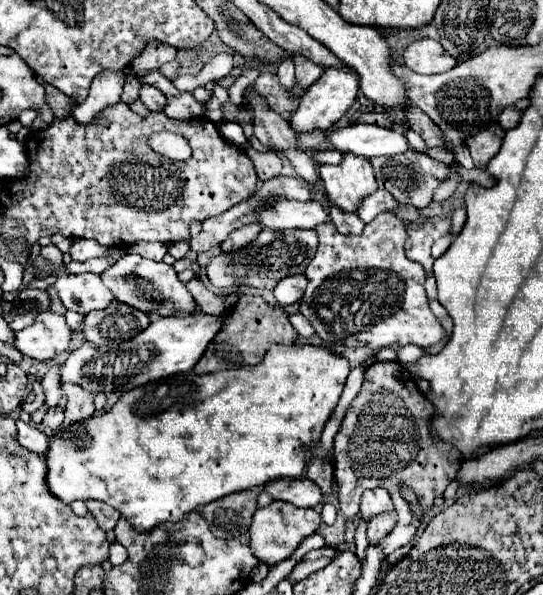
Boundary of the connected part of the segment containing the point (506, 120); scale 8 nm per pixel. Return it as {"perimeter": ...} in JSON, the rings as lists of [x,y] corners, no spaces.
{"perimeter":[[[515,105],[505,107],[505,111],[501,111],[501,115],[499,115],[499,123],[503,129],[513,129],[513,127],[517,127],[519,121],[521,121],[521,111],[517,111]]]}

